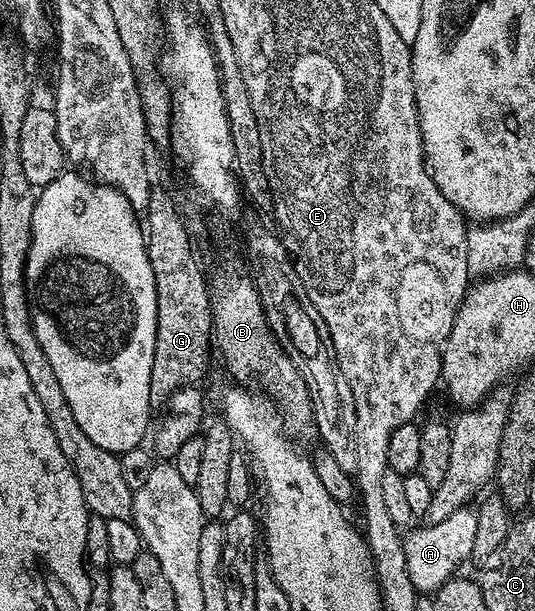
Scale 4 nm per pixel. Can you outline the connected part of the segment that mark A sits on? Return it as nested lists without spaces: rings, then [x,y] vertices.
[[[463,507],[455,509],[449,517],[442,520],[442,523],[424,525],[419,528],[413,528],[411,530],[413,533],[409,537],[407,534],[402,541],[406,555],[406,571],[410,575],[410,583],[414,583],[417,594],[432,595],[446,582],[452,580],[454,574],[459,570],[456,568],[464,560],[472,557],[476,514],[471,508]]]

